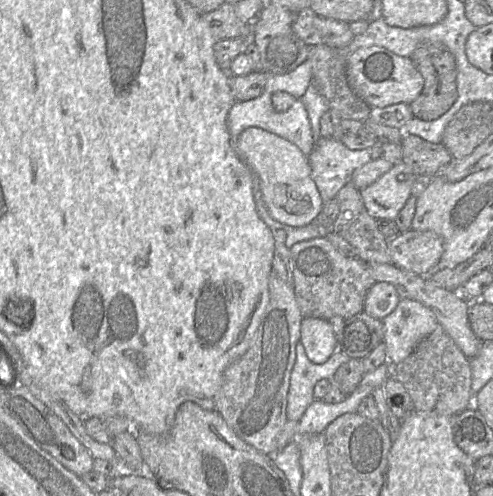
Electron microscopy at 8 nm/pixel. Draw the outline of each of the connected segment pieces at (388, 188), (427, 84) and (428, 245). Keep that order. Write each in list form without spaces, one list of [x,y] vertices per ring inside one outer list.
[[[396,163],[390,171],[360,191],[368,214],[374,219],[394,220],[412,196],[418,177],[411,167]]]
[[[424,42],[417,46],[410,59],[424,80],[421,94],[409,105],[411,113],[423,121],[436,120],[452,107],[458,97],[455,58],[443,44]]]
[[[408,230],[388,241],[391,263],[419,276],[429,276],[444,252],[443,239],[433,231]]]

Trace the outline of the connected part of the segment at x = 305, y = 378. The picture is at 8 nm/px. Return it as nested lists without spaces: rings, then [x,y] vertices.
[[[299,341],[296,345],[296,360],[291,372],[287,395],[287,420],[299,421],[314,401],[315,384],[322,379],[331,380],[336,370],[350,359],[351,357],[345,353],[336,350],[325,363],[312,363]]]

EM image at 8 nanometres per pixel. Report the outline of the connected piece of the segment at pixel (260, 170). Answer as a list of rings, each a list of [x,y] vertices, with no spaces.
[[[258,127],[245,129],[238,139],[239,157],[258,177],[264,204],[270,216],[290,227],[310,224],[323,209],[323,202],[311,177],[308,157],[290,141]]]

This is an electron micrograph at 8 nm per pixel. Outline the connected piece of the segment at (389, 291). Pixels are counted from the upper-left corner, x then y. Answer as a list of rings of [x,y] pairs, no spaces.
[[[376,282],[366,293],[363,312],[382,321],[395,310],[399,301],[400,296],[393,285]]]

